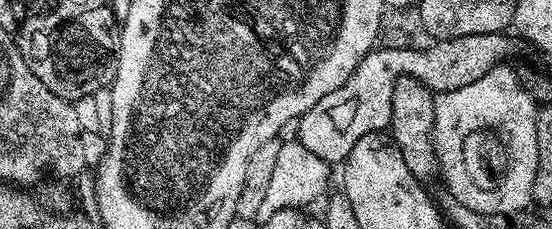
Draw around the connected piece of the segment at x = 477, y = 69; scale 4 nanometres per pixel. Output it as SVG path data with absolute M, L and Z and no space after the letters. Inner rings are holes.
M470 33L470 37L435 40L435 43L429 48L421 51L418 48L410 47L388 49L377 46L369 55L360 59L354 73L341 87L334 89L334 93L326 93L326 97L322 97L322 101L318 101L318 105L310 108L305 115L299 116L298 142L306 149L310 149L310 153L314 153L314 157L322 157L322 161L326 161L329 165L343 164L344 160L348 158L350 149L354 149L354 145L358 141L362 141L362 137L366 137L366 133L384 131L391 124L394 85L400 78L408 75L411 79L416 79L422 85L429 87L433 93L462 89L462 85L471 85L472 82L478 81L478 77L490 73L490 69L509 62L508 58L515 53L517 43L517 40L515 38L512 40L510 36L511 34L508 33Z

